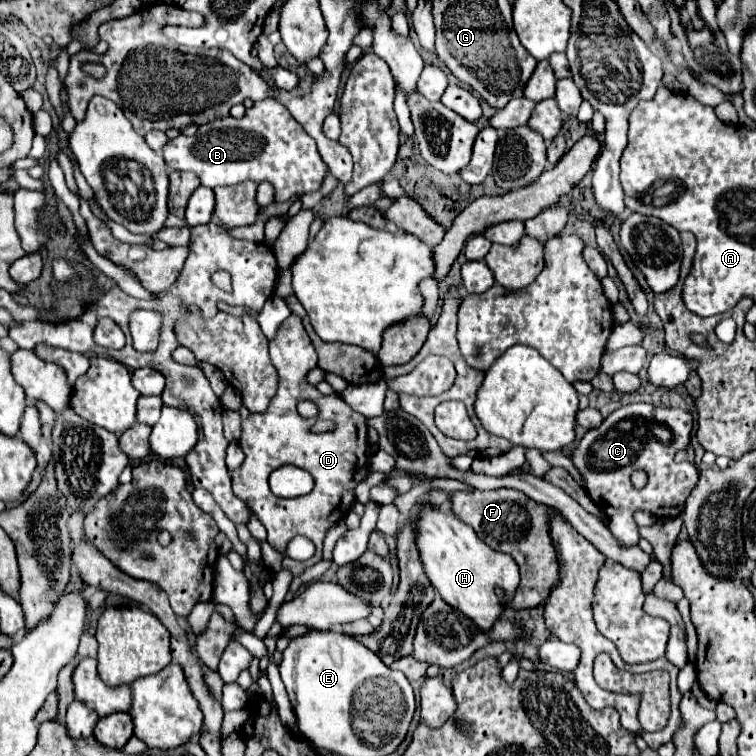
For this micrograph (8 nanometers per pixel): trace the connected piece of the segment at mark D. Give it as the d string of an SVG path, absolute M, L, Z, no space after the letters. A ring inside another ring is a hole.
M290 315L280 327L276 337L270 341L270 361L278 371L278 391L272 397L266 413L250 415L242 421L242 437L240 447L246 455L240 469L232 471L232 491L236 497L246 501L246 505L258 515L262 525L268 531L268 543L284 553L288 541L294 535L304 535L314 541L316 553L308 561L294 561L290 557L282 559L282 567L292 573L292 577L302 575L308 567L322 559L322 541L326 531L342 519L346 507L356 503L356 485L366 479L368 475L368 425L362 415L356 415L340 395L322 395L316 387L308 385L306 373L316 367L316 351L302 327L300 317ZM302 399L310 399L320 407L320 417L330 419L336 423L334 431L328 433L310 433L314 419L302 419L296 411L296 403ZM284 463L298 465L300 469L308 471L316 485L310 495L294 497L294 499L280 499L272 495L268 487L268 475L282 467Z

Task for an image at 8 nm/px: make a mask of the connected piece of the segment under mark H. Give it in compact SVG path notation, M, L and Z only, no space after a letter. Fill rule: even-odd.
M424 505L416 527L416 545L420 547L420 557L432 587L446 603L470 617L480 631L488 633L506 611L506 603L516 593L518 565L514 559L484 545L472 527L460 523L460 519L456 519L456 515L448 509L432 509L430 505ZM496 587L502 589L504 595L496 595Z

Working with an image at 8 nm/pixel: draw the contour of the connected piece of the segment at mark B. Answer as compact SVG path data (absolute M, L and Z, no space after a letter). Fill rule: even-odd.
M274 97L256 101L250 109L246 109L246 115L242 119L224 117L224 119L216 119L216 121L200 125L198 133L192 137L178 135L170 139L162 151L164 151L164 161L170 169L192 171L202 179L202 185L210 189L218 185L238 185L244 181L254 181L254 183L268 181L274 187L274 203L284 203L284 201L290 201L292 197L318 191L322 187L324 177L328 175L328 167L322 161L314 139L306 135L306 131L296 123L296 119L292 119L288 109L284 109L284 105Z

